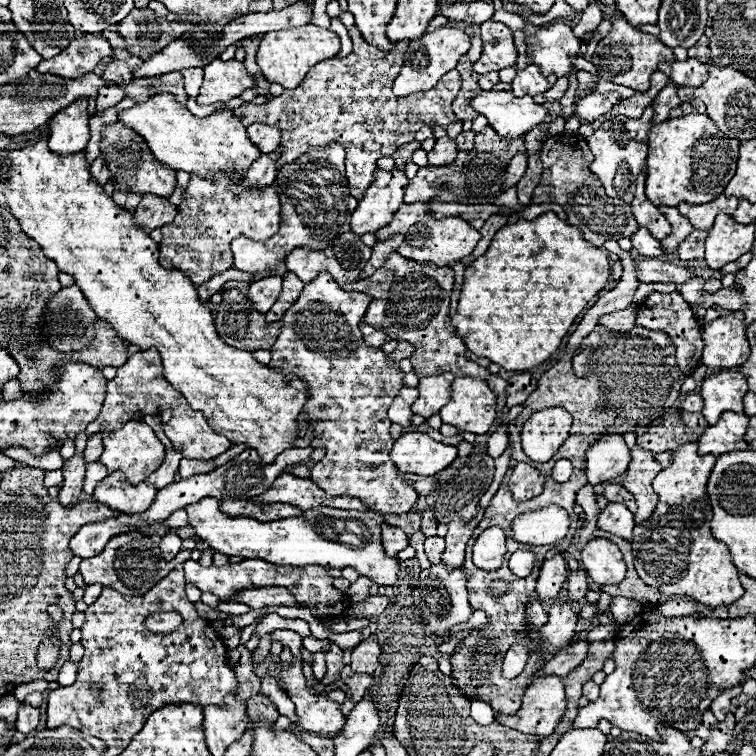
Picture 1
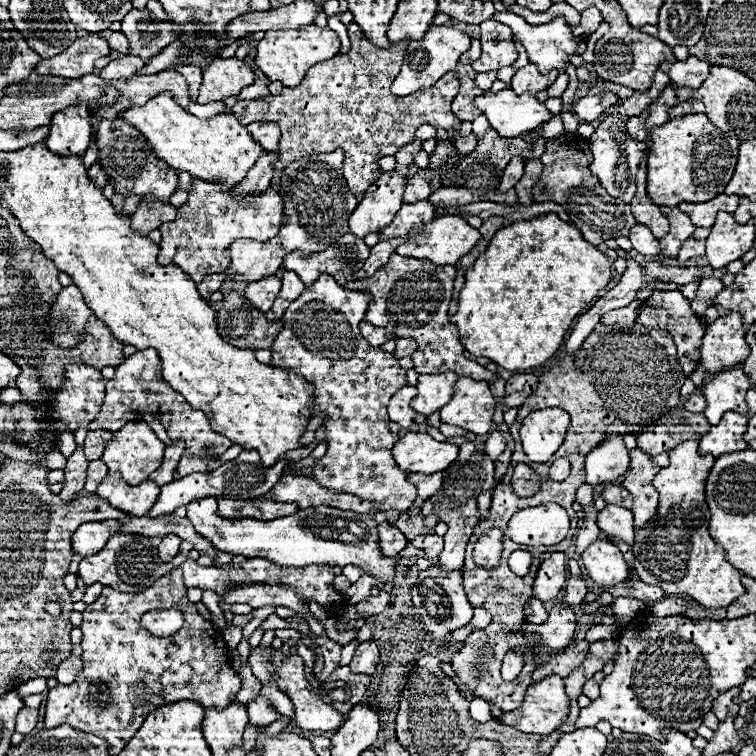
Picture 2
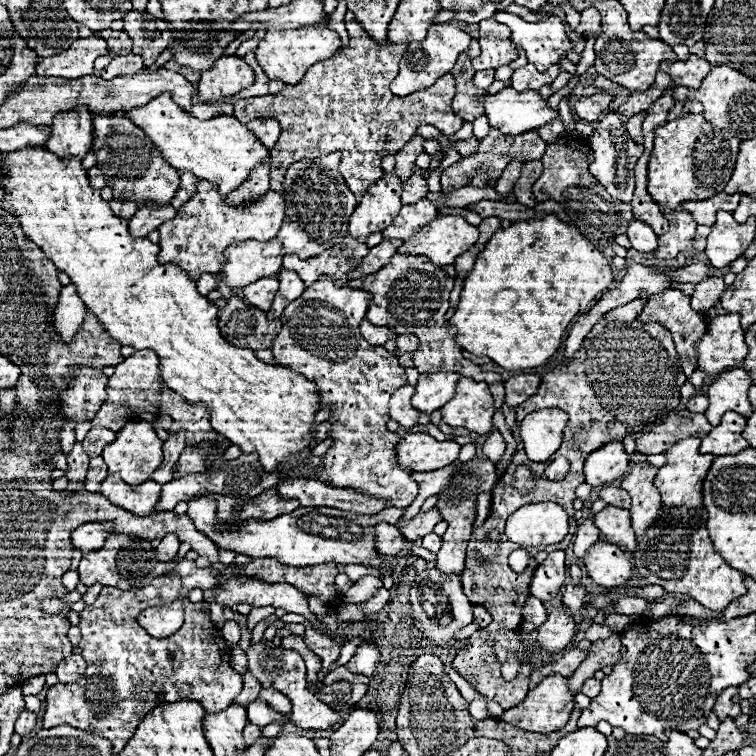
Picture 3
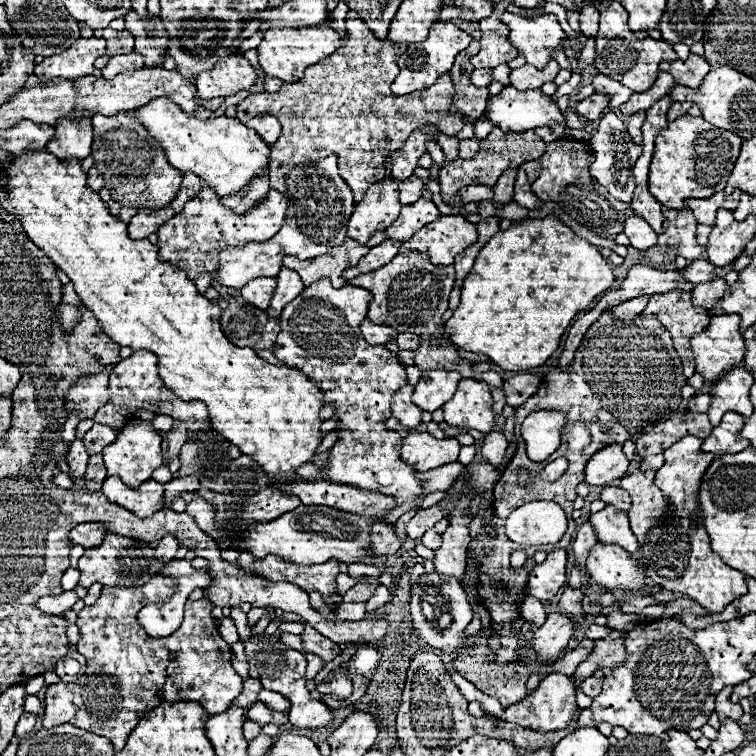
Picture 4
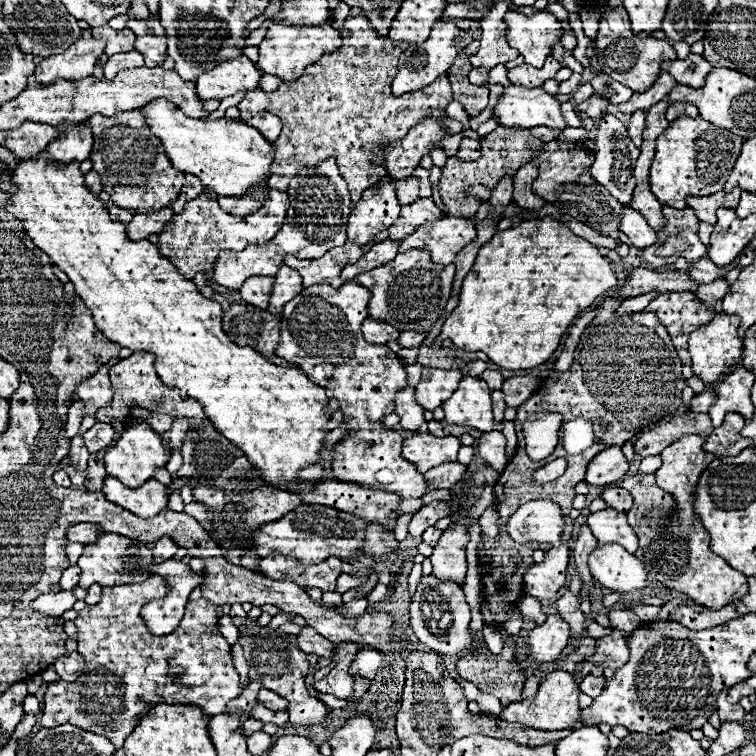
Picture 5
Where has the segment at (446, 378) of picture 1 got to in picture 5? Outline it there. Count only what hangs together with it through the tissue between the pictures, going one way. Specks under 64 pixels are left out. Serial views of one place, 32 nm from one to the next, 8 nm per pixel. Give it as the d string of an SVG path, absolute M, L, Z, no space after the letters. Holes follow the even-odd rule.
M422 370L414 398L424 410L436 410L454 394L460 380L460 370Z

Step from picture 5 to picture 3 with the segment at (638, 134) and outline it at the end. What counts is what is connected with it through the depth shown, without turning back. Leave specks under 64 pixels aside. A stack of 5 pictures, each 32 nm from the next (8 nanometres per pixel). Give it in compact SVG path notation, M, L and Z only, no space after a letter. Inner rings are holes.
M636 114L636 118L630 118L628 122L626 122L626 130L630 132L630 136L636 140L636 142L642 142L644 138L644 132L642 132L642 122L644 122L644 118L646 118L646 114Z

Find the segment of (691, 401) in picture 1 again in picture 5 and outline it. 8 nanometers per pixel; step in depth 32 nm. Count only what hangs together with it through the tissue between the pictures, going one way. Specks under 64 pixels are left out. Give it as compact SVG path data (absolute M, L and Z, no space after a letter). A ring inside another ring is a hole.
M710 390L702 392L702 394L696 394L690 402L690 410L692 412L708 412L710 406L712 406L712 400L716 400L716 396Z

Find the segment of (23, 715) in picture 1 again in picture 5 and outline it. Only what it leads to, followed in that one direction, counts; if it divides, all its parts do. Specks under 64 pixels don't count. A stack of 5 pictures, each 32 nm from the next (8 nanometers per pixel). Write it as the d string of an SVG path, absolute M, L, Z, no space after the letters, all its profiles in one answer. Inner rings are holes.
M24 714L24 716L22 716L22 720L20 720L20 724L16 726L16 730L14 730L12 738L18 738L20 742L22 742L22 740L26 740L26 738L28 738L28 734L32 732L34 724L36 724L36 718L34 718L34 716L30 716L30 714Z

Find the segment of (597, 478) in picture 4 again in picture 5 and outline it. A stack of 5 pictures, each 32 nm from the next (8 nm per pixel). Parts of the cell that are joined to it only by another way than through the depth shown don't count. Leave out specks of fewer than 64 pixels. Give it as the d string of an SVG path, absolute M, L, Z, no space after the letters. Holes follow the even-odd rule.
M610 446L590 460L586 470L586 482L592 486L608 486L622 480L628 472L628 466L630 464L622 454L620 446Z

